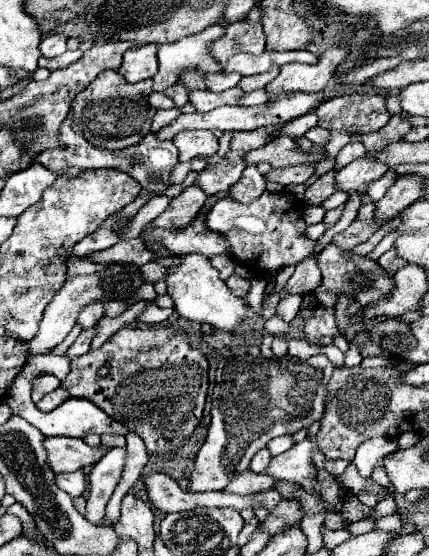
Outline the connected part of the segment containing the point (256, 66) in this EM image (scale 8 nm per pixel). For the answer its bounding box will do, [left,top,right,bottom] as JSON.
[225,49,317,75]

